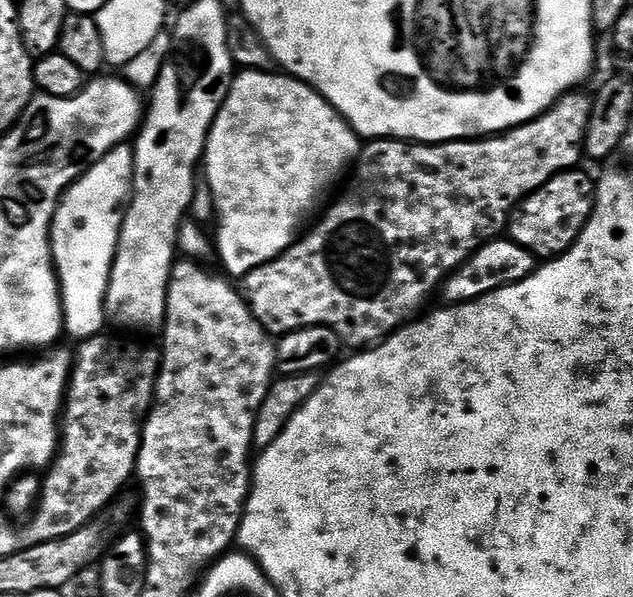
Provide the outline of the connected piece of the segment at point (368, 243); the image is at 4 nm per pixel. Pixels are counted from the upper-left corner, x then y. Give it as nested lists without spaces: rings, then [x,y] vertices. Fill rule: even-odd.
[[[573,90],[567,92],[553,108],[546,110],[538,118],[517,128],[511,128],[509,132],[502,132],[487,138],[450,140],[446,144],[421,144],[407,140],[376,138],[365,143],[358,157],[358,163],[351,173],[352,181],[349,182],[344,197],[321,218],[320,225],[309,236],[301,235],[296,243],[287,248],[278,259],[266,262],[243,276],[242,295],[244,301],[248,303],[248,309],[252,311],[256,321],[276,338],[285,336],[286,333],[294,330],[322,326],[331,330],[343,343],[345,340],[352,350],[360,350],[391,336],[405,324],[417,319],[416,311],[427,302],[428,295],[435,288],[437,291],[443,285],[448,273],[455,272],[457,268],[462,267],[479,250],[482,242],[497,239],[507,229],[512,210],[521,200],[524,200],[532,192],[538,191],[543,184],[550,182],[550,178],[554,178],[559,172],[575,169],[579,165],[576,163],[582,160],[584,135],[588,129],[591,113],[592,96],[589,93],[584,93],[584,90]]]

